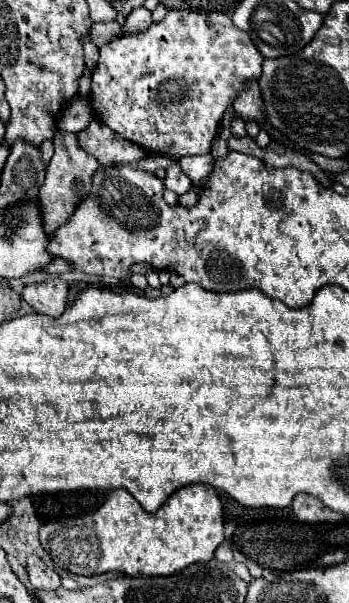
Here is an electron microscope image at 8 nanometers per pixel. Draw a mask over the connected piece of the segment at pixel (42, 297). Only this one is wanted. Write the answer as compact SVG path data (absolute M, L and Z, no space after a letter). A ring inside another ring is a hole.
M52 277L48 281L28 285L22 293L22 299L42 315L60 317L68 301L68 283L58 277Z

